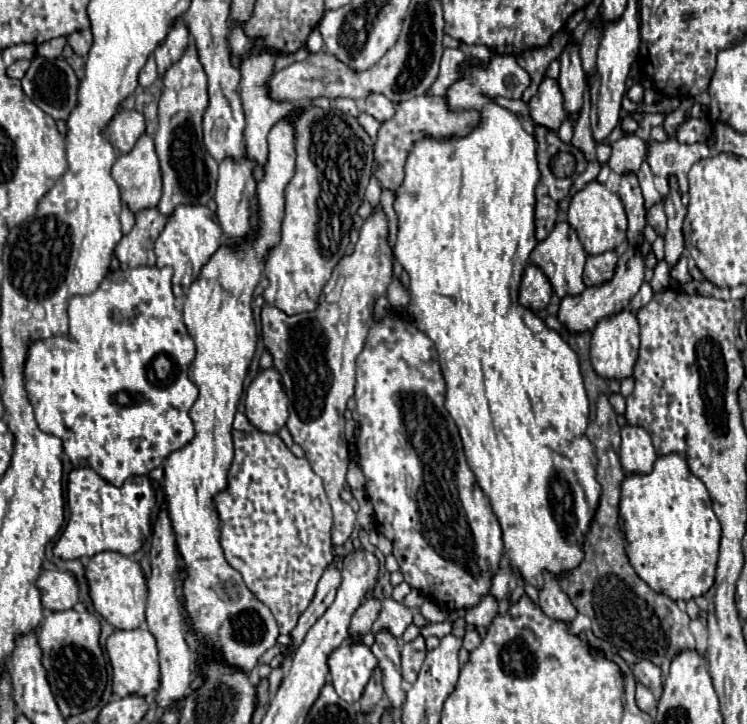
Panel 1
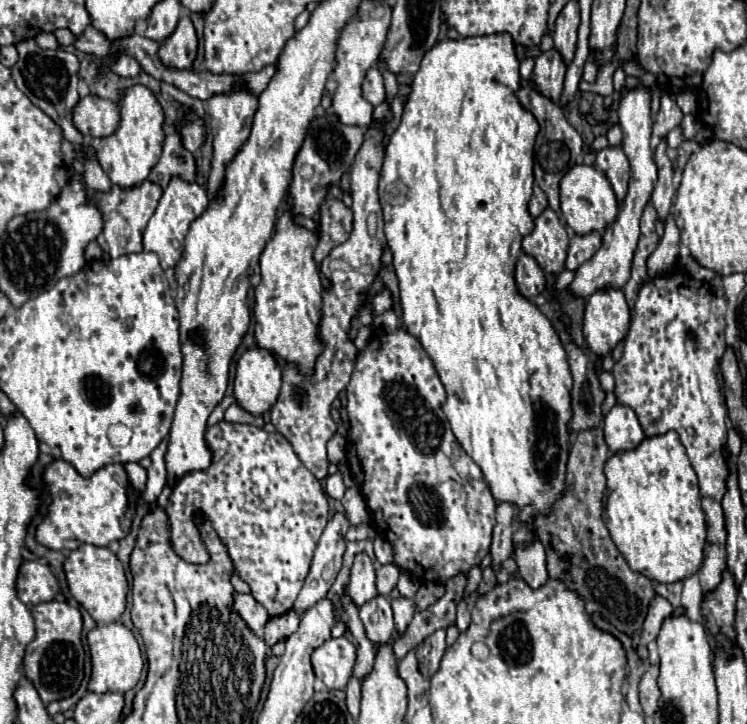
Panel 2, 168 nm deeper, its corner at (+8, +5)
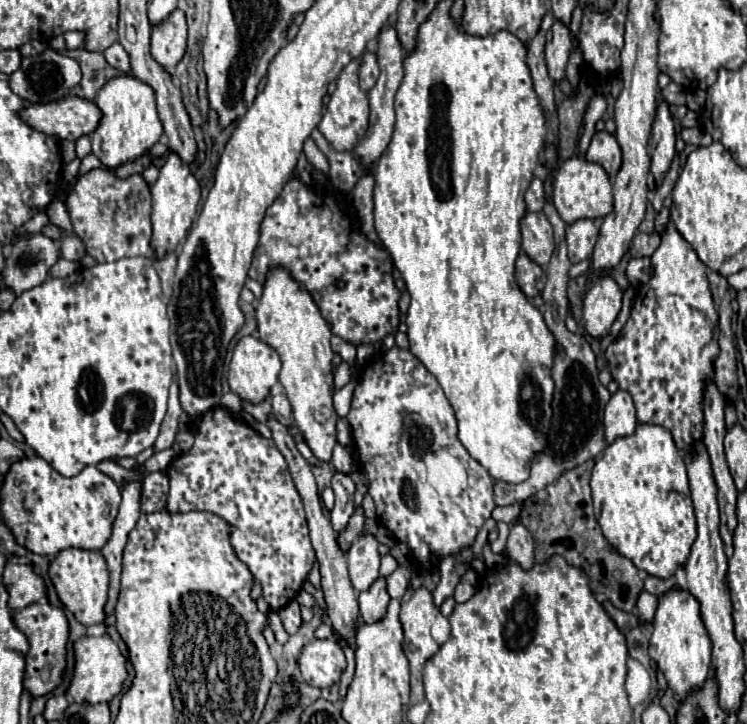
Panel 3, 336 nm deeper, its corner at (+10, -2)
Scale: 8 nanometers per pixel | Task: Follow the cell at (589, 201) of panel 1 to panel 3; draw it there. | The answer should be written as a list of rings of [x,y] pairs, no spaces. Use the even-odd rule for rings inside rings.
[[[572,157],[572,159],[564,161],[560,165],[560,169],[556,171],[556,175],[554,175],[552,201],[554,201],[554,207],[558,209],[560,217],[568,225],[572,225],[572,223],[576,223],[580,219],[602,219],[614,207],[610,177],[600,165],[588,163],[586,159]]]

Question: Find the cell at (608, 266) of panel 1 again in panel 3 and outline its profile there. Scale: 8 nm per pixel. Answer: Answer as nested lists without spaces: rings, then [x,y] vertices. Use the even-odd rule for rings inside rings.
[[[590,219],[576,221],[566,227],[566,243],[568,243],[568,257],[572,263],[586,261],[598,241],[598,227]]]

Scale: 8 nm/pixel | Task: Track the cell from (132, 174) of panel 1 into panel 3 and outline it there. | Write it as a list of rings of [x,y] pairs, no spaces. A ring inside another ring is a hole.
[[[114,77],[98,93],[96,105],[104,113],[98,129],[92,133],[92,153],[110,171],[120,165],[132,163],[138,157],[152,157],[150,149],[158,143],[164,133],[162,121],[158,119],[154,91],[150,85],[138,81],[136,77]]]

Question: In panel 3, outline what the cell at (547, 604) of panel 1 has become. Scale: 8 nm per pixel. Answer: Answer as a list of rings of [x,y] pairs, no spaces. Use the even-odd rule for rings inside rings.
[[[514,521],[510,525],[510,535],[508,535],[508,543],[506,543],[506,555],[514,563],[518,563],[524,571],[530,571],[536,565],[534,539],[530,537],[530,531],[524,525],[520,525],[518,521]]]

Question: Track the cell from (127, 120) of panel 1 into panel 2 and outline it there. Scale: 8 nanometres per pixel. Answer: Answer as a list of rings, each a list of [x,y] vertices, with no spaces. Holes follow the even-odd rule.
[[[90,94],[78,100],[76,110],[72,110],[72,120],[84,138],[98,140],[116,130],[120,122],[120,110],[112,100],[102,100],[96,94]]]

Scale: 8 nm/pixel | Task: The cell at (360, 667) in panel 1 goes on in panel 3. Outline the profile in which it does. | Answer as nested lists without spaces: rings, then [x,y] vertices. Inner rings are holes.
[[[314,639],[302,649],[298,665],[308,685],[326,689],[340,681],[346,669],[346,657],[336,641]]]

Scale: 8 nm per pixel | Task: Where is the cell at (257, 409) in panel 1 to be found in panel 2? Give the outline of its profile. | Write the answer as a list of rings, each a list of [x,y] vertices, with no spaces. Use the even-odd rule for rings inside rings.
[[[254,346],[240,356],[236,364],[234,398],[244,410],[252,414],[270,410],[278,398],[280,384],[282,366],[270,350]]]

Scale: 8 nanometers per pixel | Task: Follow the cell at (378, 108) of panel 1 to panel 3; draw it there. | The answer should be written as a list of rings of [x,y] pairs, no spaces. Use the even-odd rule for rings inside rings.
[[[364,53],[364,63],[360,67],[360,89],[362,91],[370,91],[376,81],[378,81],[378,63],[376,63],[376,55],[374,53]]]

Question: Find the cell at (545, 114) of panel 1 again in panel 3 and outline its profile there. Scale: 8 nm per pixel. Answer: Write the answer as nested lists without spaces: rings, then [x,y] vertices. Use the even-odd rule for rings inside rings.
[[[554,23],[552,29],[546,33],[546,67],[548,75],[554,83],[566,79],[566,63],[570,55],[570,31],[562,23]]]

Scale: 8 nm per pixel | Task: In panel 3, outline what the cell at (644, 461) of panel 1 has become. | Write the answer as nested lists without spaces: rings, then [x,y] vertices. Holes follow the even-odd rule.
[[[616,391],[608,405],[606,405],[606,415],[604,415],[604,435],[606,443],[614,443],[618,437],[628,437],[634,435],[636,431],[636,411],[630,393],[626,391]]]

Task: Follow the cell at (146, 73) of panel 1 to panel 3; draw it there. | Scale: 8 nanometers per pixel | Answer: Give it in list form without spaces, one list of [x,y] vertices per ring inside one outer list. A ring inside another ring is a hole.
[[[120,43],[110,45],[110,49],[104,51],[104,57],[106,57],[106,61],[108,61],[114,69],[118,69],[118,71],[122,71],[122,73],[130,73],[130,57],[128,57],[128,53],[124,51],[124,47],[122,47]]]

